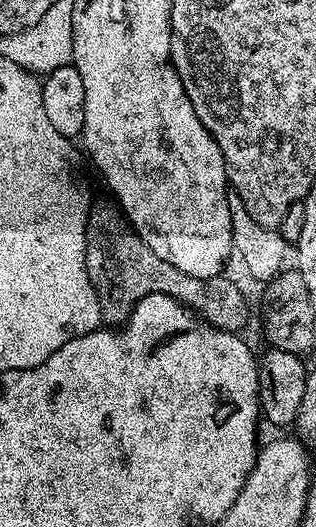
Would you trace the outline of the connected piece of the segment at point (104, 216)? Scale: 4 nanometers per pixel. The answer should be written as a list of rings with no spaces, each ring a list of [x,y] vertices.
[[[101,205],[89,214],[89,222],[85,228],[85,262],[87,263],[87,275],[91,279],[91,287],[95,287],[95,295],[99,299],[99,311],[101,320],[106,326],[117,327],[128,322],[129,315],[142,297],[152,293],[171,295],[179,303],[183,303],[186,309],[192,309],[202,321],[213,325],[216,329],[228,329],[230,331],[241,331],[245,320],[249,317],[249,305],[245,302],[245,293],[233,281],[228,281],[228,276],[222,275],[211,279],[195,279],[195,275],[183,275],[183,271],[176,270],[169,263],[163,263],[159,255],[147,247],[136,233],[123,226],[122,218],[116,208],[108,209]]]

